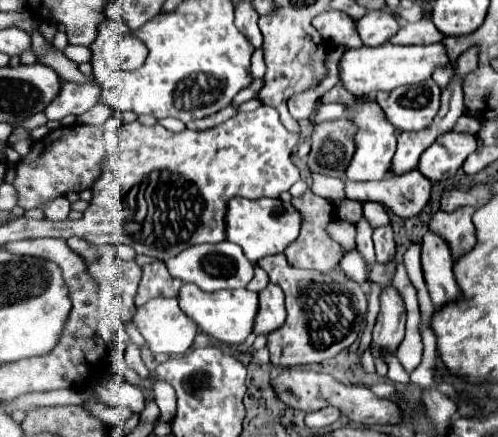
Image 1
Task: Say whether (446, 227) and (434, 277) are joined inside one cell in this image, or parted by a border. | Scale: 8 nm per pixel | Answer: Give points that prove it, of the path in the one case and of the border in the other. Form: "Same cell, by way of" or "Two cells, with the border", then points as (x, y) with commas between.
Two cells, with the border (428, 232), (438, 234), (439, 237), (443, 238), (443, 241), (447, 242), (447, 245), (449, 246), (449, 251), (451, 252), (452, 260), (454, 262)

